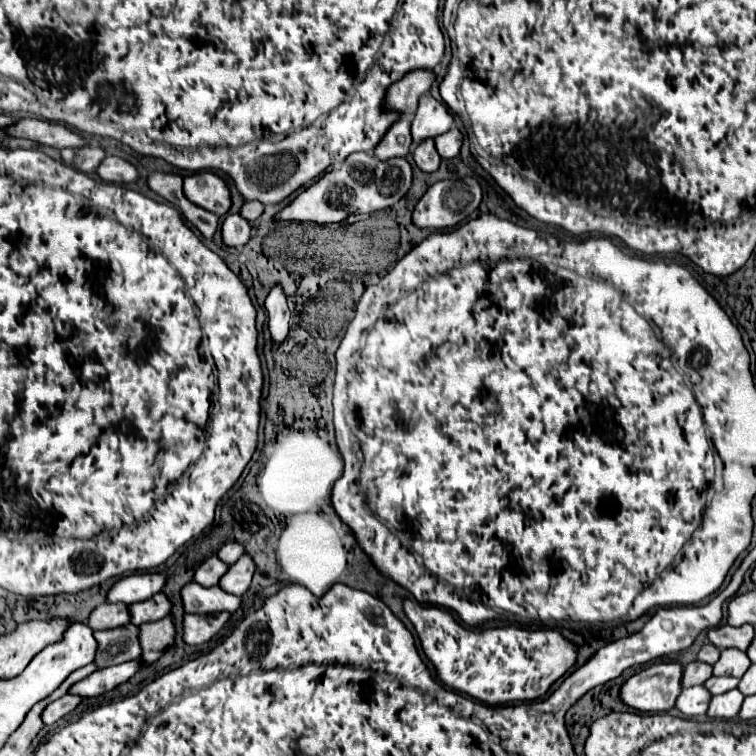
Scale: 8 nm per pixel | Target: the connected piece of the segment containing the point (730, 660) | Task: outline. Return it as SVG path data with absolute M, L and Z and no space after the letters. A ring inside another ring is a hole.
M727 648L727 650L721 650L719 660L713 664L713 676L741 678L749 666L751 666L751 662L747 660L745 652L735 650L735 648Z

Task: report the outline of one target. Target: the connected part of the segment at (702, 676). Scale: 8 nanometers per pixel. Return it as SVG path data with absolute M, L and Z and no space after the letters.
M693 660L683 666L683 688L703 684L711 676L711 666L701 664L699 660Z

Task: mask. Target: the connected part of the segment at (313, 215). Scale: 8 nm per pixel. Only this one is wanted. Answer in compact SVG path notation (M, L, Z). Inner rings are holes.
M371 152L351 154L337 172L323 174L317 182L305 188L289 206L275 214L275 220L297 220L329 224L341 222L349 214L369 214L399 202L411 186L411 166L405 158L377 160Z

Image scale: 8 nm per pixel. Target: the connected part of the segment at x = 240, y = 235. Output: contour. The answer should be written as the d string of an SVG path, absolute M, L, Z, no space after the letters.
M231 214L225 218L221 226L221 236L223 236L225 246L241 248L251 238L251 222L247 222L245 218L237 214Z

